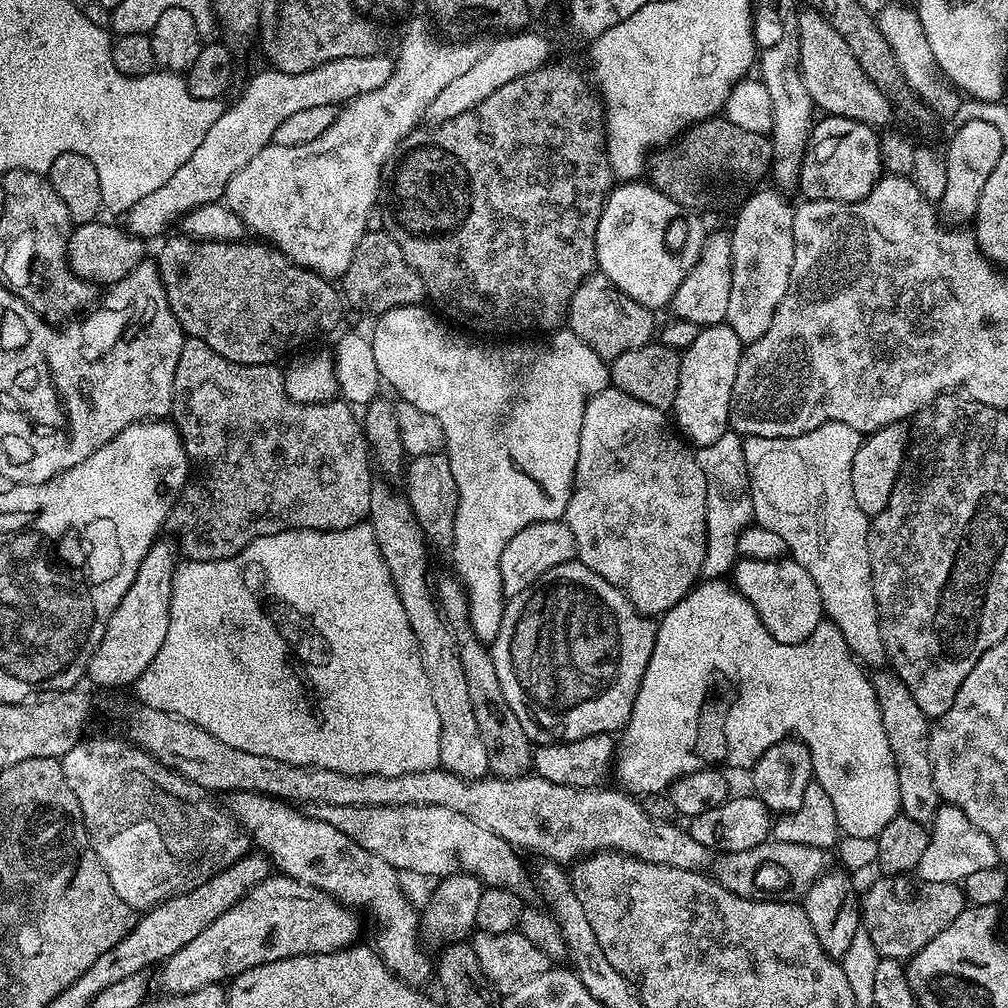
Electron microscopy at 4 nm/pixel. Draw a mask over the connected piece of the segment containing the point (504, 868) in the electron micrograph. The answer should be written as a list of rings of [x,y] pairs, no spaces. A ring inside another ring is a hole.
[[[329,804],[305,805],[304,813],[316,821],[328,822],[335,829],[341,830],[348,838],[358,842],[363,849],[378,854],[383,861],[391,864],[398,872],[414,872],[424,876],[445,878],[451,874],[473,874],[487,887],[511,885],[522,872],[519,851],[506,839],[493,831],[471,821],[466,815],[442,806],[398,806],[398,807],[354,807],[330,806]]]

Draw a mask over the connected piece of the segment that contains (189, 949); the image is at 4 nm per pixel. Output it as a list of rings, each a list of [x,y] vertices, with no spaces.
[[[283,874],[269,875],[256,888],[251,888],[237,904],[222,918],[214,918],[194,942],[182,946],[169,958],[163,961],[160,972],[160,984],[169,997],[185,995],[196,991],[207,984],[223,985],[232,977],[250,970],[254,966],[262,966],[266,962],[278,962],[282,958],[295,956],[313,956],[319,952],[338,952],[357,943],[356,935],[360,932],[360,924],[352,912],[347,912],[342,905],[336,904],[335,895],[325,889],[316,888],[313,884],[304,884]]]

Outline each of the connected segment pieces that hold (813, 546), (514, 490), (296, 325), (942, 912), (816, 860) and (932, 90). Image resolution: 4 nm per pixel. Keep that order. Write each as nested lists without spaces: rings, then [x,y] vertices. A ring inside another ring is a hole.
[[[826,422],[806,434],[786,438],[746,436],[743,437],[744,461],[755,523],[781,536],[788,547],[787,555],[796,560],[798,566],[810,574],[810,578],[814,578],[814,586],[818,586],[818,594],[824,603],[825,617],[838,626],[838,630],[842,630],[842,638],[846,638],[846,646],[852,655],[865,665],[883,665],[886,657],[880,633],[880,611],[874,598],[868,553],[870,517],[858,510],[852,485],[854,454],[858,454],[861,439],[862,433],[842,422]]]
[[[413,306],[411,308],[395,308],[389,312],[379,313],[376,329],[370,332],[372,349],[374,350],[374,362],[378,362],[381,381],[388,384],[397,392],[399,399],[410,406],[416,406],[427,414],[432,414],[442,426],[442,434],[445,435],[444,449],[450,462],[451,473],[454,474],[454,481],[458,490],[458,502],[456,521],[453,528],[453,540],[450,547],[452,560],[456,563],[454,569],[464,589],[468,592],[468,609],[470,610],[470,626],[474,634],[483,642],[495,640],[498,634],[498,626],[502,626],[502,614],[506,597],[502,586],[502,550],[506,550],[506,542],[518,534],[518,530],[526,530],[534,522],[546,522],[547,520],[558,520],[563,517],[566,506],[570,502],[572,483],[576,477],[576,463],[578,462],[578,446],[582,434],[582,418],[584,408],[588,400],[594,394],[598,394],[610,384],[610,368],[602,357],[594,354],[582,338],[578,338],[570,330],[556,330],[547,338],[532,338],[529,344],[479,344],[476,340],[467,340],[460,332],[451,332],[439,315],[431,316],[427,307]]]
[[[169,235],[163,241],[165,244],[160,248],[160,260],[158,259],[160,281],[166,290],[168,305],[176,321],[180,323],[181,328],[184,329],[191,339],[206,342],[206,346],[210,346],[210,350],[222,354],[222,358],[226,358],[230,362],[238,362],[239,364],[276,364],[279,361],[279,356],[284,356],[287,352],[292,352],[295,348],[300,348],[303,344],[310,343],[315,336],[320,336],[323,332],[330,331],[339,322],[342,296],[338,291],[337,285],[335,288],[332,285],[335,283],[329,282],[325,277],[317,276],[315,272],[310,272],[308,269],[301,268],[300,265],[292,263],[283,252],[275,247],[267,246],[262,242],[256,242],[260,244],[248,244],[249,242],[223,244],[217,240],[193,240],[191,236],[175,235]]]
[[[880,878],[877,884],[872,884],[868,888],[868,893],[862,896],[862,928],[872,939],[874,947],[880,951],[881,957],[890,960],[907,962],[912,955],[930,938],[942,934],[954,918],[963,912],[966,907],[966,897],[964,889],[960,884],[930,884],[923,890],[921,896],[912,896],[907,900],[904,896],[899,896],[888,884],[889,881]]]
[[[769,838],[750,850],[717,855],[710,865],[710,872],[717,884],[738,894],[738,898],[794,904],[803,901],[817,880],[829,871],[828,856],[829,853],[818,846],[794,846],[794,842]]]
[[[891,4],[880,9],[878,23],[881,33],[885,36],[890,50],[897,60],[897,66],[900,67],[905,82],[931,108],[933,113],[941,112],[944,116],[954,115],[960,108],[961,97],[955,91],[946,89],[950,91],[948,92],[940,86],[941,81],[936,73],[936,59],[932,56],[930,42],[926,42],[926,34],[922,30],[920,17],[911,7],[899,8],[898,5]],[[935,75],[938,81],[936,81]]]

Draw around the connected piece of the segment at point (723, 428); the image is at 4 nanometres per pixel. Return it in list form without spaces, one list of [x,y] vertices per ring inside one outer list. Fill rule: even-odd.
[[[726,322],[701,327],[698,338],[694,338],[689,348],[683,349],[678,374],[678,394],[674,394],[670,416],[679,435],[689,445],[705,448],[710,446],[710,442],[718,442],[722,434],[729,432],[730,398],[734,390],[734,378],[738,378],[741,351],[738,334],[734,334],[734,330],[730,330]]]

